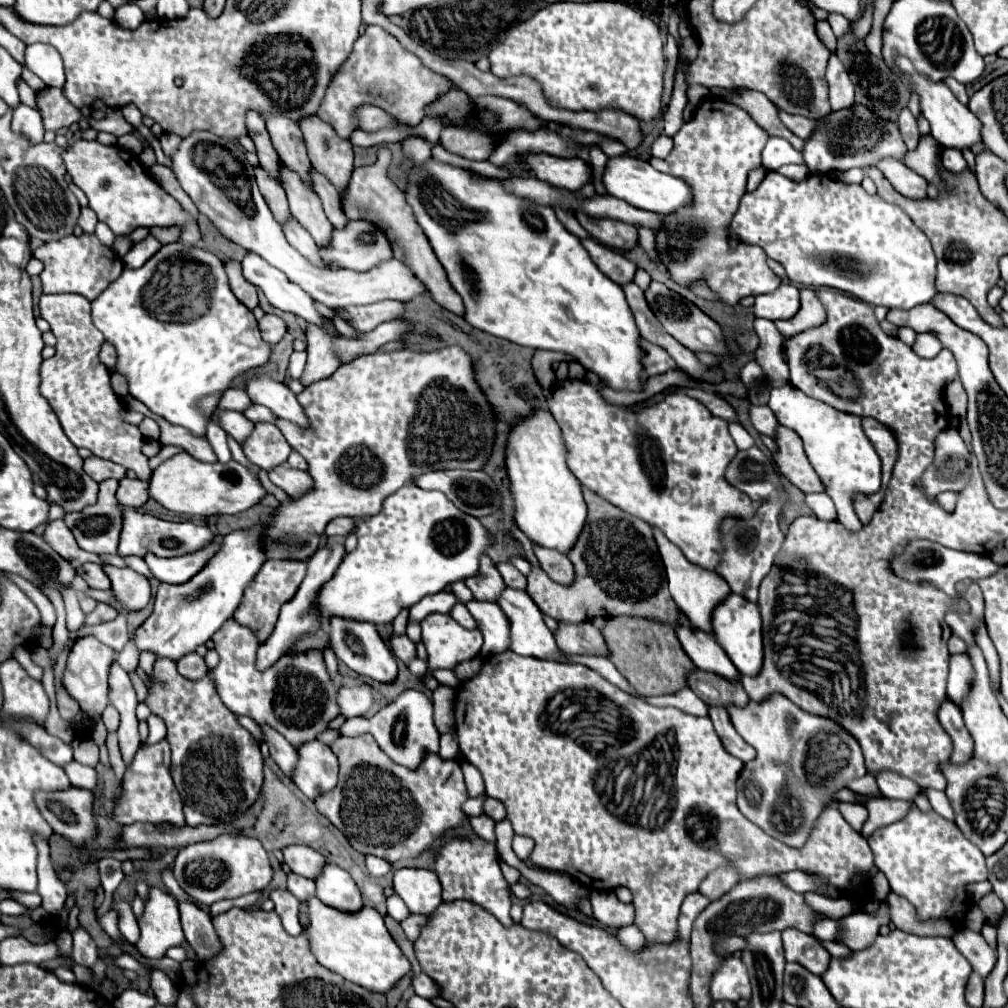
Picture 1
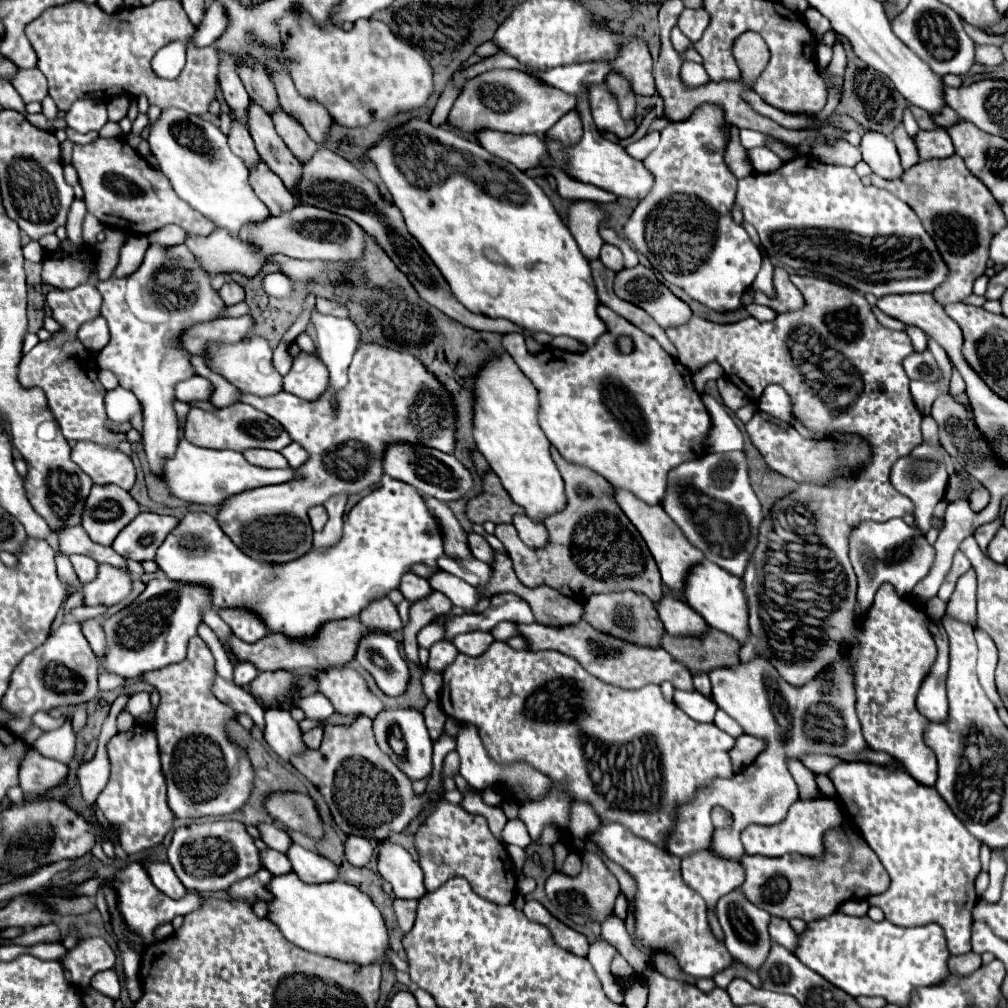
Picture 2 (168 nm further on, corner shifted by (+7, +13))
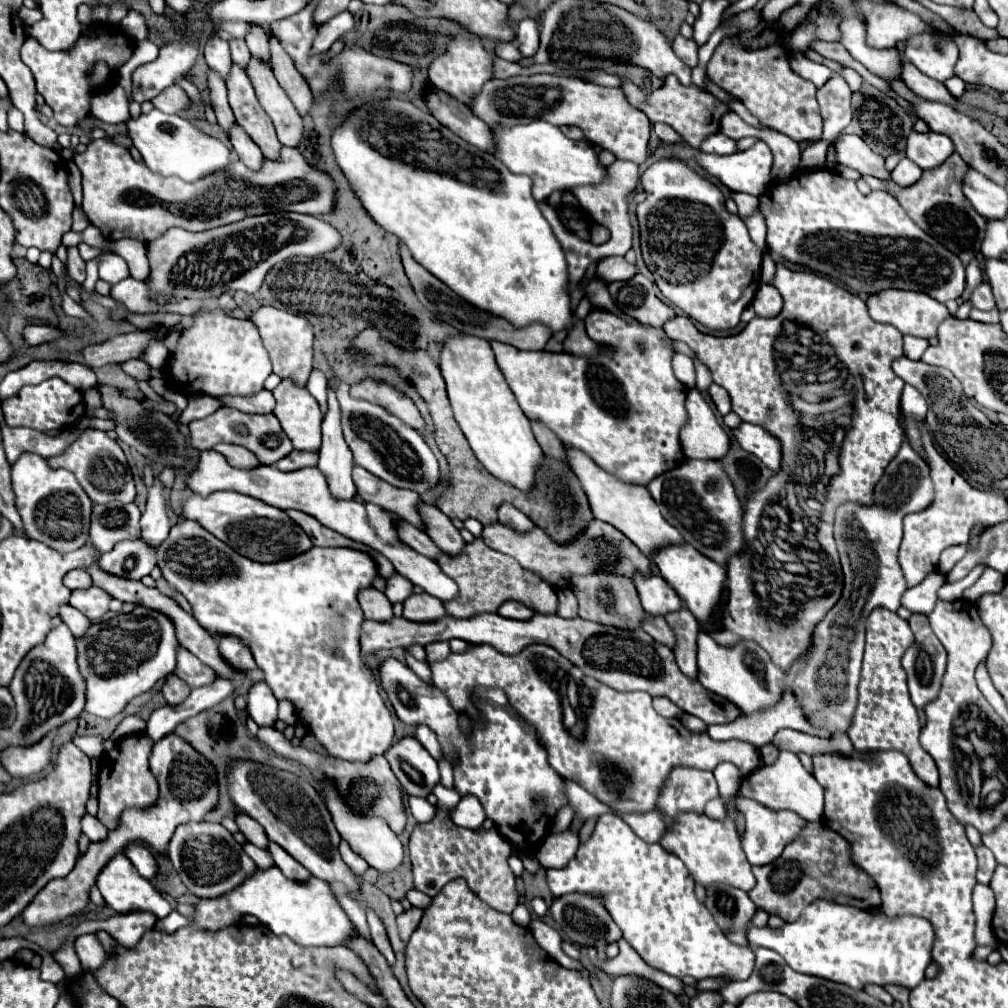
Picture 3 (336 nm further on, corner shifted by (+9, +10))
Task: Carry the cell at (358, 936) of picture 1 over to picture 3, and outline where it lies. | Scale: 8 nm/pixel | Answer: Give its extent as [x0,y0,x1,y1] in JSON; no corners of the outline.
[155,865,355,947]

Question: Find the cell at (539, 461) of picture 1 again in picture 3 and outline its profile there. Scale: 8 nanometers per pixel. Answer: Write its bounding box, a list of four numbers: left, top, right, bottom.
[439,335,543,491]

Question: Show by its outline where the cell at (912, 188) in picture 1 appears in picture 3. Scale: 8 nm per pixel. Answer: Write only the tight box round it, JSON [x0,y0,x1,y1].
[833,135,889,179]

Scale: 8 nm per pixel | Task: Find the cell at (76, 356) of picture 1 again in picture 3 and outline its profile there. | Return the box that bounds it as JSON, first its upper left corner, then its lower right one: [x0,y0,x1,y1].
[3,377,85,431]

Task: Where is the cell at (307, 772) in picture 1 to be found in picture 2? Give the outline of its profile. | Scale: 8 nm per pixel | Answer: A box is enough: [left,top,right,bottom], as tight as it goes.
[265,708,307,762]

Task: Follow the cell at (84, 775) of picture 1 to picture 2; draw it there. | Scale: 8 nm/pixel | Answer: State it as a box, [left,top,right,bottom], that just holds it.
[33,722,75,764]

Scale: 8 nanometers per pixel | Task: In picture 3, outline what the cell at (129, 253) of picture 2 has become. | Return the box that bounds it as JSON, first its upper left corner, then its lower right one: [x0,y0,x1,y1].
[99,253,129,285]

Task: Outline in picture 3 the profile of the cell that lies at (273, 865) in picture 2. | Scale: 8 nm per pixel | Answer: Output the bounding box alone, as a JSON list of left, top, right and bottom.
[243,843,273,867]

